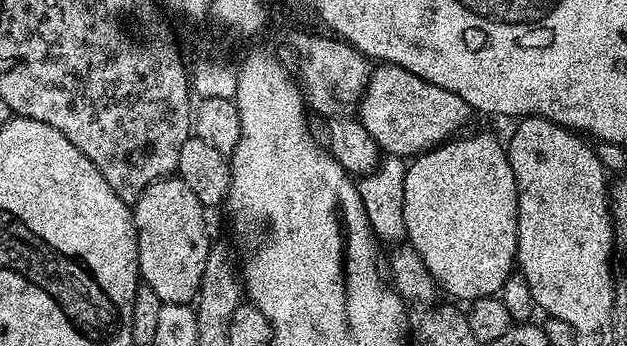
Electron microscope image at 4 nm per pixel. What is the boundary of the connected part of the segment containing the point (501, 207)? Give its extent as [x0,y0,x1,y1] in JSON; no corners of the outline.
[404,132,519,302]

